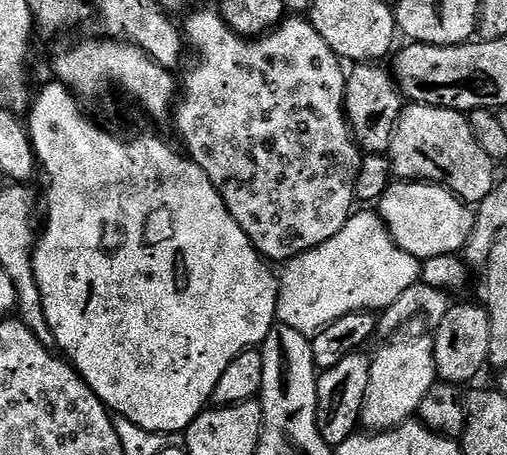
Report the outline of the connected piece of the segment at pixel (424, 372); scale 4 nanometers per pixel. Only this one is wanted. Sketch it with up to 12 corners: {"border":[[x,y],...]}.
{"border":[[435,339],[391,340],[371,358],[368,431],[412,421],[433,388]]}

